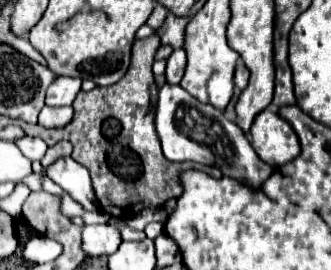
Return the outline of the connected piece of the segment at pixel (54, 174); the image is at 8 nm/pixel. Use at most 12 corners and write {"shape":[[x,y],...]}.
{"shape":[[72,158],[56,160],[48,178],[86,212],[100,210],[90,174]]}

